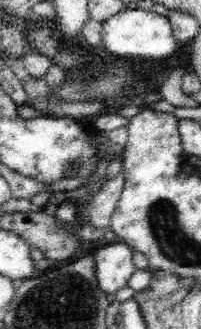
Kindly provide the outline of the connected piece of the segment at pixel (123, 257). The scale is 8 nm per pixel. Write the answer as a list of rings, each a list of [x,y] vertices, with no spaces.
[[[119,240],[98,249],[92,257],[98,285],[107,294],[116,293],[128,286],[128,279],[137,269],[132,262],[134,250]]]

